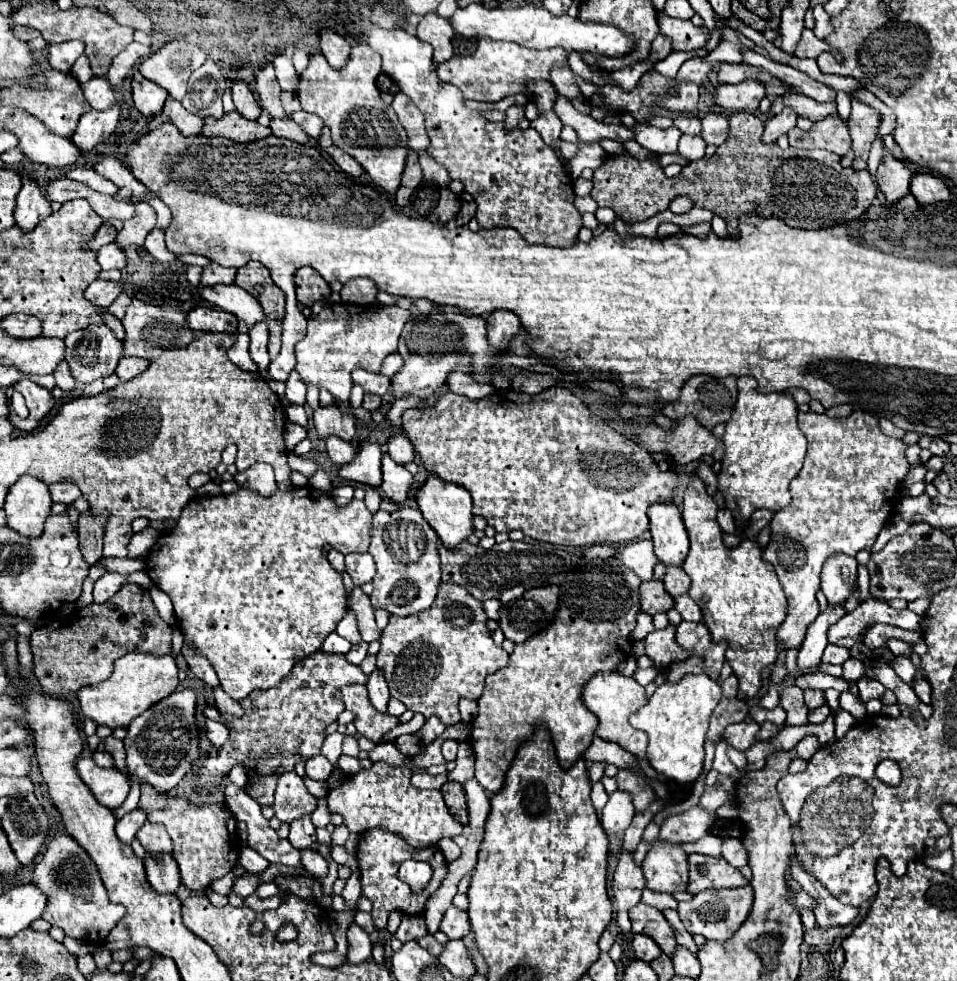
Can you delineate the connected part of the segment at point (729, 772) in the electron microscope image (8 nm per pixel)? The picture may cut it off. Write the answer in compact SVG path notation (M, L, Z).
M719 742L717 748L715 748L715 760L713 760L713 768L723 774L723 776L729 776L733 780L739 780L741 778L741 772L731 764L731 760L727 758L727 744L725 742Z

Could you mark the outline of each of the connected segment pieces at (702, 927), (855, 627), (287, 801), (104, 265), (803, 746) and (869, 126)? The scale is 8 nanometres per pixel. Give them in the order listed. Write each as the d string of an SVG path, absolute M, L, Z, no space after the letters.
M743 886L743 888L733 888L733 890L703 890L693 896L689 902L679 902L677 912L681 922L691 934L701 934L705 940L717 940L717 942L727 942L737 928L745 922L749 910L753 904L753 888Z
M867 598L829 628L829 642L851 648L861 640L865 628L871 624L891 624L905 630L921 630L923 616L917 616L911 610L895 610L883 600Z
M283 772L277 782L273 812L281 822L291 824L301 814L311 814L317 806L315 796L311 796L297 772Z
M107 244L97 252L97 262L99 262L101 270L123 270L125 252L117 244Z
M809 734L809 736L805 736L805 738L793 748L793 756L801 758L801 760L809 760L819 748L821 748L821 746L819 746L819 740L817 740L813 734Z
M851 96L851 100L853 100L853 108L851 108L851 126L849 126L849 130L851 130L851 138L853 138L853 152L855 152L855 160L853 160L853 170L865 170L867 168L867 156L869 156L869 148L871 148L871 142L875 140L873 138L873 134L877 134L877 126L879 126L879 114L873 110L873 108L869 108L867 104L861 104L859 100L855 100L853 96Z

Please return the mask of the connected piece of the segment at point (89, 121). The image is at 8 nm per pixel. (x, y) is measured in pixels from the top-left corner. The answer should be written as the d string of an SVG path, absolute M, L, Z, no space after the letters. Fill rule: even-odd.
M115 102L109 110L90 110L81 116L71 140L75 142L75 146L79 146L79 150L91 150L93 146L101 144L109 134L113 134L119 122L119 114L119 102Z

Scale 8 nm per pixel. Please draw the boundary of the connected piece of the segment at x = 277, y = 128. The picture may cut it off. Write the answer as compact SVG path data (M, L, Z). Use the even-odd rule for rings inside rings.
M289 118L289 120L271 120L269 128L273 130L275 136L283 136L283 138L289 138L293 142L299 142L299 144L305 144L309 138L305 136L305 132Z

